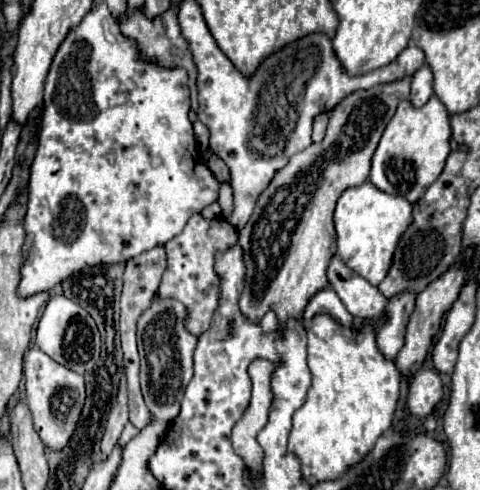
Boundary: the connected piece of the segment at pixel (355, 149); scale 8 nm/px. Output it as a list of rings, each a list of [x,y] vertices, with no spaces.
[[[410,78],[348,94],[330,110],[324,140],[318,144],[312,142],[306,150],[294,154],[290,162],[274,174],[270,186],[258,198],[252,218],[238,234],[248,264],[240,310],[248,320],[258,320],[268,310],[274,310],[280,322],[286,318],[302,320],[306,302],[328,286],[326,266],[336,252],[336,200],[346,188],[368,180],[370,158],[378,148],[378,138],[394,116],[398,102],[408,96]]]

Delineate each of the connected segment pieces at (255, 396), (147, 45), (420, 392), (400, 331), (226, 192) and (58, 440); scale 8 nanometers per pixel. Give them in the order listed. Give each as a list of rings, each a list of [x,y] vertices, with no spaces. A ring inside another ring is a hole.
[[[254,360],[248,368],[252,378],[252,400],[244,416],[236,422],[232,430],[232,446],[238,456],[244,458],[246,466],[254,472],[260,470],[262,464],[262,448],[256,442],[256,434],[266,426],[268,422],[268,410],[272,402],[270,392],[270,374],[272,364],[266,360]]]
[[[142,6],[142,10],[138,10],[138,14],[130,14],[130,8],[128,8],[122,14],[120,20],[122,20],[120,22],[122,34],[136,40],[138,50],[140,50],[140,54],[144,58],[154,58],[160,66],[182,66],[182,68],[186,68],[188,70],[188,76],[190,76],[190,88],[196,94],[198,70],[196,70],[194,60],[192,60],[192,54],[190,54],[190,44],[186,42],[186,38],[182,40],[182,30],[178,26],[178,16],[176,16],[176,10],[172,6],[166,12],[162,12],[158,18],[148,18],[146,12],[144,12],[144,6]]]
[[[420,370],[406,394],[406,412],[412,416],[428,416],[442,398],[442,380],[436,370]]]
[[[408,290],[406,294],[398,294],[398,298],[388,298],[386,322],[378,330],[376,340],[382,354],[390,360],[394,360],[398,350],[404,346],[404,334],[406,334],[408,318],[414,310],[414,300],[416,300],[416,294],[410,294]]]
[[[224,182],[224,184],[220,186],[218,204],[220,204],[220,208],[222,208],[222,214],[230,214],[230,210],[232,210],[232,188],[228,186],[228,182]]]
[[[32,346],[24,354],[24,378],[26,378],[26,402],[34,418],[34,430],[38,430],[46,450],[50,452],[64,450],[70,438],[74,436],[82,412],[82,402],[86,400],[84,376],[54,362],[38,346]]]

